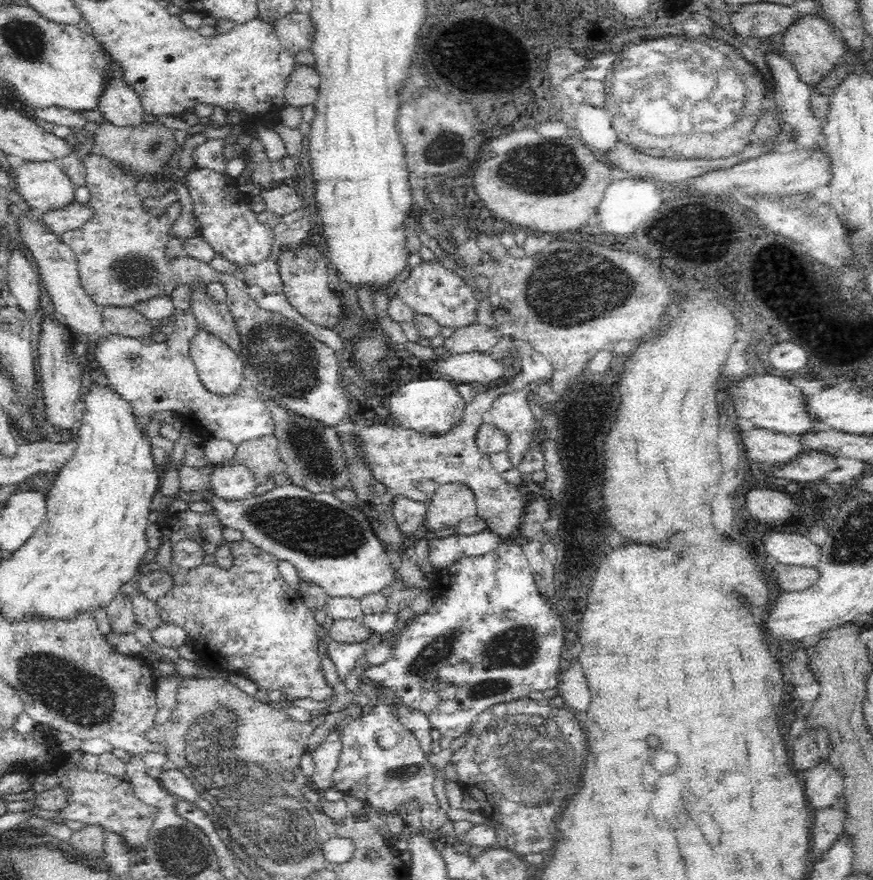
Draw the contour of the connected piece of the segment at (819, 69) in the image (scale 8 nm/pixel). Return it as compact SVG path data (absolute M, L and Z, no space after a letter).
M821 13L804 14L796 17L784 30L782 48L786 58L789 58L796 67L798 76L808 83L812 93L829 94L835 86L847 75L851 68L856 66L841 64L841 57L846 48L844 42L834 33L835 26L828 17Z

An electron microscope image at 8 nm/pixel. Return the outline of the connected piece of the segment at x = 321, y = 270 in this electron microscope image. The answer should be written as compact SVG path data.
M305 244L297 252L285 251L279 264L280 275L285 285L285 296L302 316L328 328L334 328L340 323L344 316L344 301L336 296L338 290L332 289L333 282L326 275L326 257L320 250Z

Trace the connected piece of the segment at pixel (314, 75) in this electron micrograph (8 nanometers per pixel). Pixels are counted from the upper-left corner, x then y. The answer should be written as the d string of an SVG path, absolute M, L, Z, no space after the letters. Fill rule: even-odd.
M293 66L283 92L285 102L297 107L312 105L318 96L320 81L319 72L312 66Z

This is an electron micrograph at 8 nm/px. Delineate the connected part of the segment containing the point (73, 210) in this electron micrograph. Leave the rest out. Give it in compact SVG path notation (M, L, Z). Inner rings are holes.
M74 201L64 206L63 210L44 213L42 220L52 232L64 235L66 232L83 228L95 215L95 209L90 203Z

